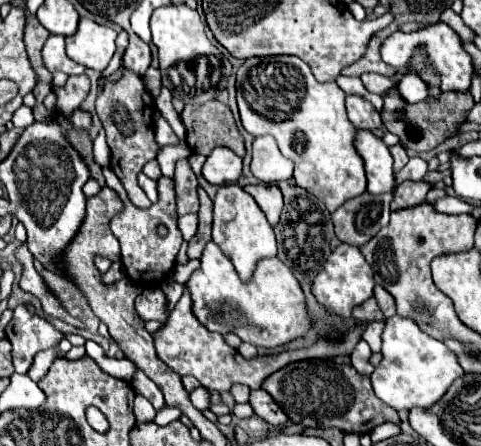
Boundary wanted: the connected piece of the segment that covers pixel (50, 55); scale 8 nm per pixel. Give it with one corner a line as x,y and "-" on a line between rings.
50,35
42,49
44,65
48,71
62,71
66,75
82,75
84,67
74,63
66,51
64,51
64,37
62,35

